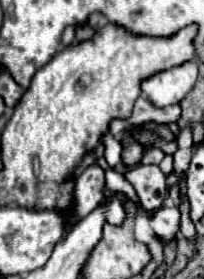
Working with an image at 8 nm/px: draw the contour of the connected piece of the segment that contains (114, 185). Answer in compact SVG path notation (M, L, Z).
M104 157L99 158L95 164L105 170L106 186L110 191L123 192L129 196L131 200L135 200L135 202L139 204L139 200L137 200L137 194L135 194L133 186L125 180L124 176L120 172L110 168Z

